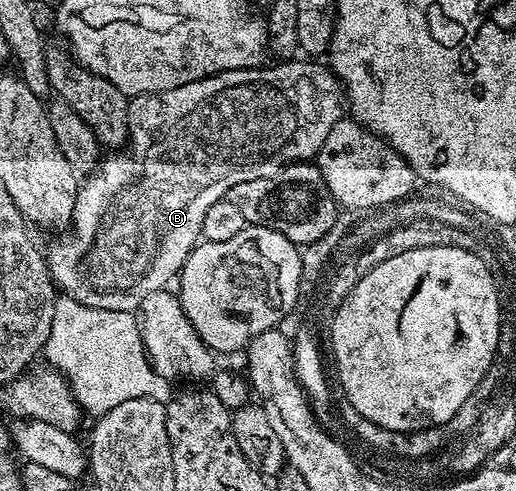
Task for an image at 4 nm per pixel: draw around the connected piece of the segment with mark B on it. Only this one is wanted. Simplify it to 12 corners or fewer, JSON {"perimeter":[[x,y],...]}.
{"perimeter":[[330,66],[134,96],[82,180],[56,288],[134,312],[229,188],[318,156]]}

